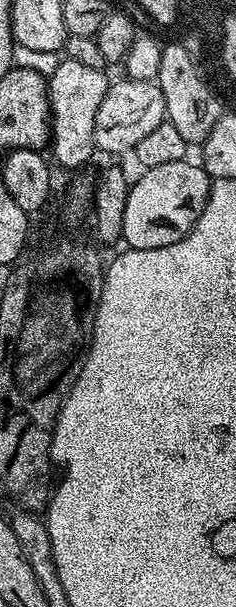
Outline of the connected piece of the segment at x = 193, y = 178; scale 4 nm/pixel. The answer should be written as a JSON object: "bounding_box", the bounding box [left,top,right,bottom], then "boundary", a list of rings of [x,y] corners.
{"bounding_box":[122,159,212,250],"boundary":[[[187,159],[169,161],[169,165],[157,165],[146,168],[139,180],[130,184],[128,201],[125,204],[122,242],[133,250],[161,249],[165,245],[173,245],[181,241],[197,225],[201,213],[207,204],[211,192],[212,178],[203,170],[198,162],[191,163]]]}

